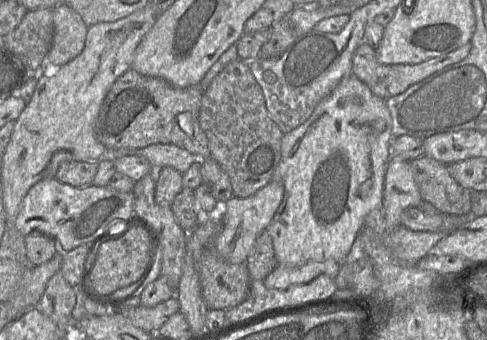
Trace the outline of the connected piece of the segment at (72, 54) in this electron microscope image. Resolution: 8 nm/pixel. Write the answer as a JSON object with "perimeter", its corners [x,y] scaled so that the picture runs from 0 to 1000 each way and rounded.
{"perimeter":[[[133,9],[107,26],[111,103],[80,215],[113,218],[125,194],[156,171],[172,144],[181,79],[166,44]]]}

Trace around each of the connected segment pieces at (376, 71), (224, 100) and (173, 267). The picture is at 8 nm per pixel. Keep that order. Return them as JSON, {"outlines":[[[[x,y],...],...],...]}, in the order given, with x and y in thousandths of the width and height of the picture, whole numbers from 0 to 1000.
{"outlines":[[[[745,121],[731,141],[723,171],[723,215],[752,247],[766,247],[795,224],[803,194],[778,185],[768,144]]],[[[493,171],[483,174],[437,229],[415,285],[409,359],[427,409],[435,462],[472,524],[480,579],[513,579],[559,532],[577,471],[581,391],[554,347],[538,259],[520,224],[507,182]]],[[[306,506],[277,535],[271,571],[275,579],[277,632],[302,662],[322,706],[320,750],[329,750],[329,812],[337,815],[357,850],[359,868],[366,853],[370,818],[376,800],[376,768],[384,741],[384,688],[366,659],[351,609],[333,606],[318,585],[318,532]]]]}

